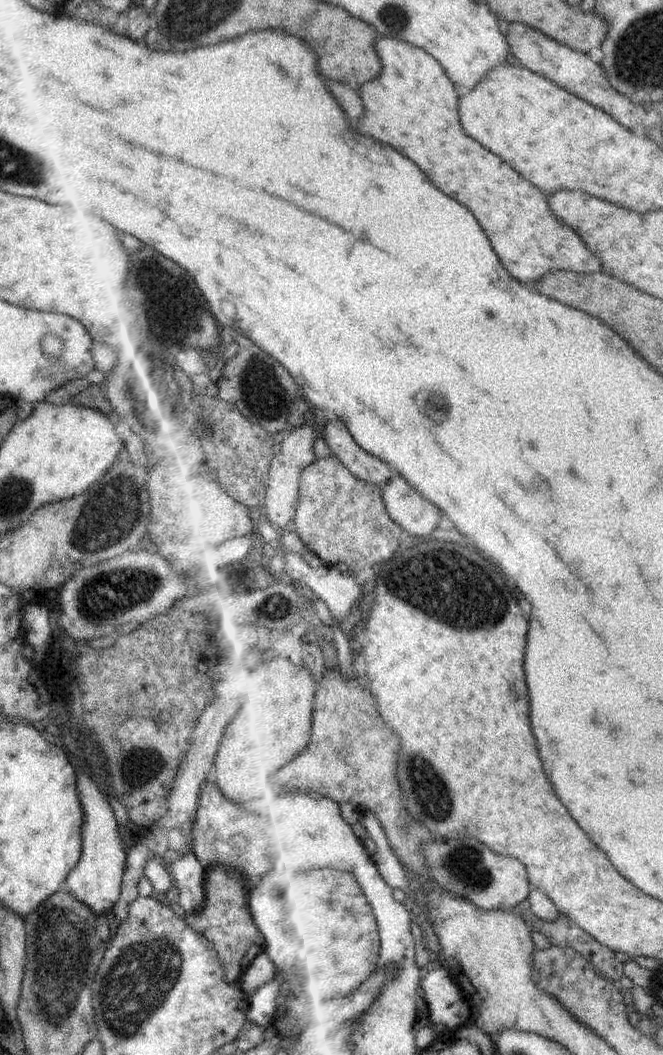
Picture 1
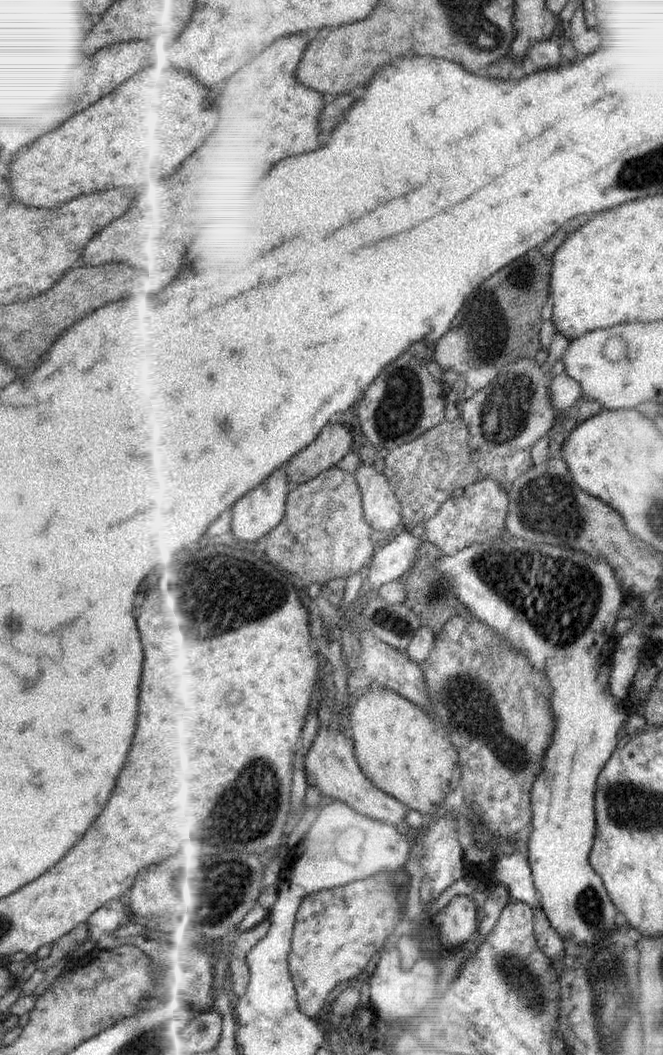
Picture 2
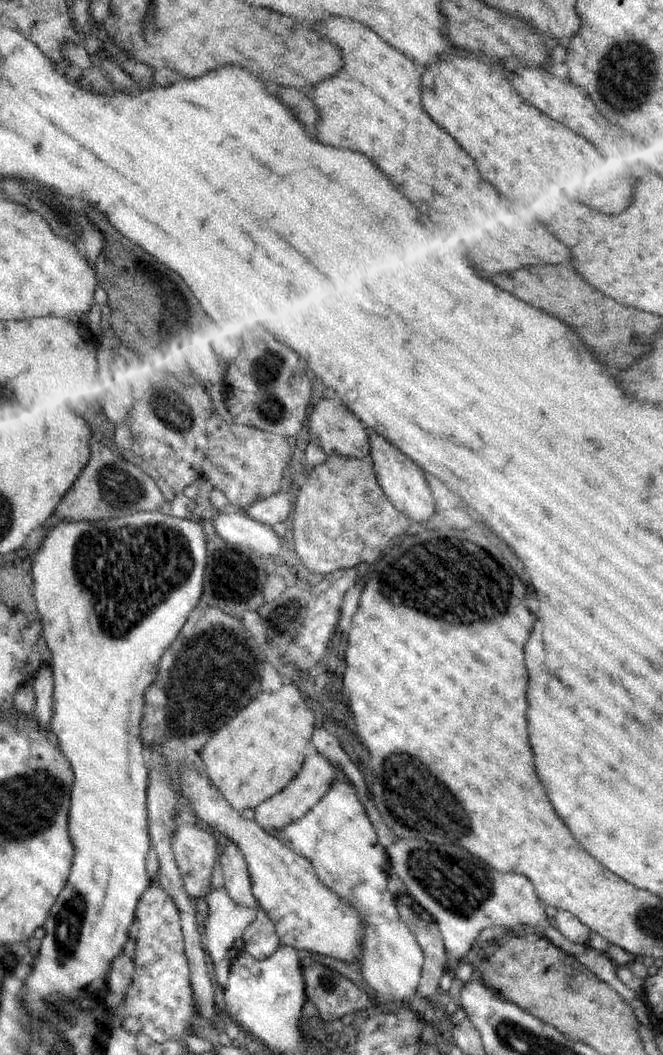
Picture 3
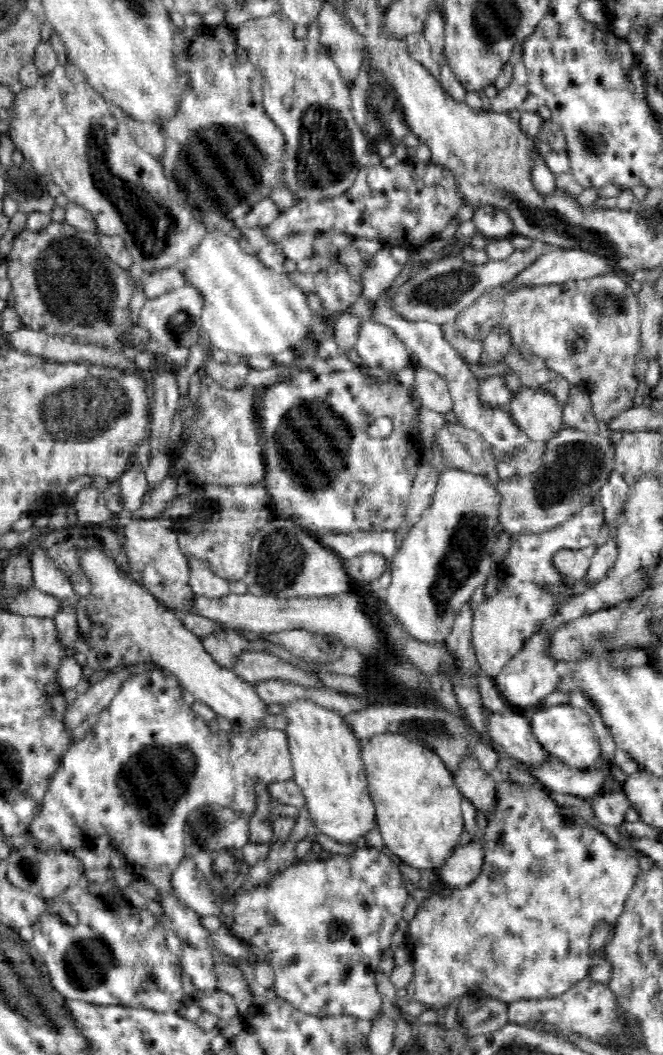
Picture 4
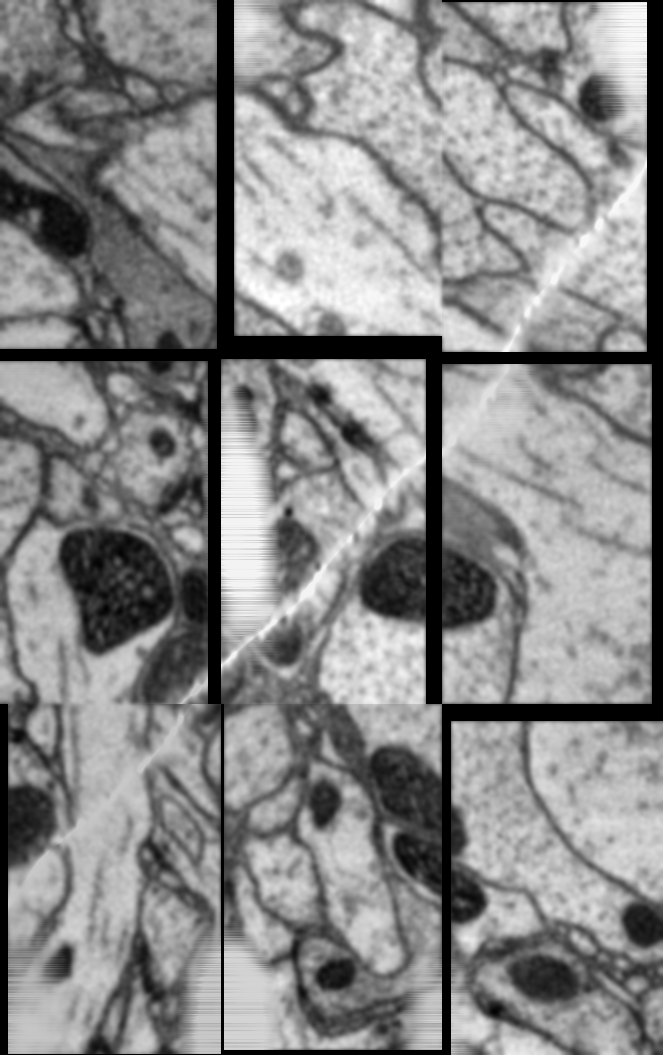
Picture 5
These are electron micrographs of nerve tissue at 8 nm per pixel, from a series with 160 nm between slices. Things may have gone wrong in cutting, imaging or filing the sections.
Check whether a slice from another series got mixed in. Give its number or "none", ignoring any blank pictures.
4

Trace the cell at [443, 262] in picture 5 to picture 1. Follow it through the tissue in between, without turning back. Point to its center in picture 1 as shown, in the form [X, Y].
[412, 105]

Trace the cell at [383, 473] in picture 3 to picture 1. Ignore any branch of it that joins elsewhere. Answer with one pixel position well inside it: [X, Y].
[404, 505]

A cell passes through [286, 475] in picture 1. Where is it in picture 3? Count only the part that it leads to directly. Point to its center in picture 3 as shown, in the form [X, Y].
[269, 511]

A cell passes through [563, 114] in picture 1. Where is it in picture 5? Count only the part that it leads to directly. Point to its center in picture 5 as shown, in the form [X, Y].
[458, 105]

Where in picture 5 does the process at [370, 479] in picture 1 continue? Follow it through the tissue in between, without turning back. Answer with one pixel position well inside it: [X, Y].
[301, 440]

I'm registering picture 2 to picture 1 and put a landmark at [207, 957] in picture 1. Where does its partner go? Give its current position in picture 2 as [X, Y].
[457, 960]

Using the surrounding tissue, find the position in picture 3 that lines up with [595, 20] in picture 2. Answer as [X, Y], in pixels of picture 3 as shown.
[60, 14]

